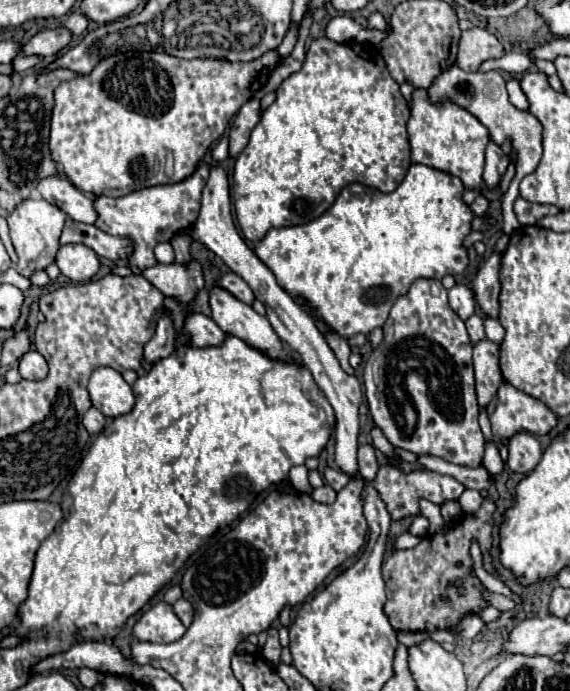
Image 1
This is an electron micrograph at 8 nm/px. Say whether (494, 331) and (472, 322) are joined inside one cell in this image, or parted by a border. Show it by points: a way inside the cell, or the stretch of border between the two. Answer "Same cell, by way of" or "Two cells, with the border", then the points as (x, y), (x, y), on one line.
Two cells, with the border (483, 316), (483, 325), (486, 339)

